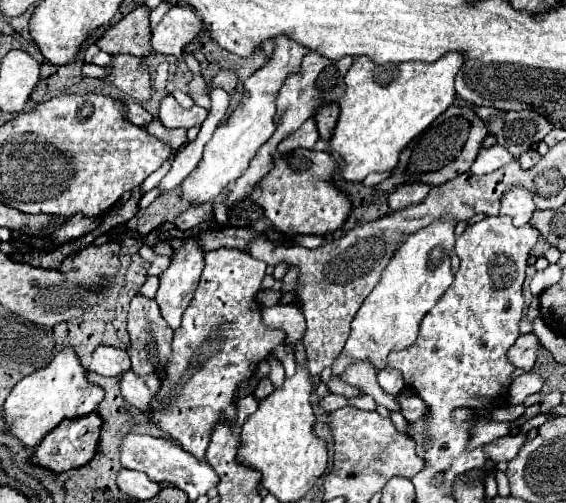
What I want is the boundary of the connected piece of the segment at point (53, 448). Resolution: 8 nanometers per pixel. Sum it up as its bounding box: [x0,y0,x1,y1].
[33,412,103,472]

